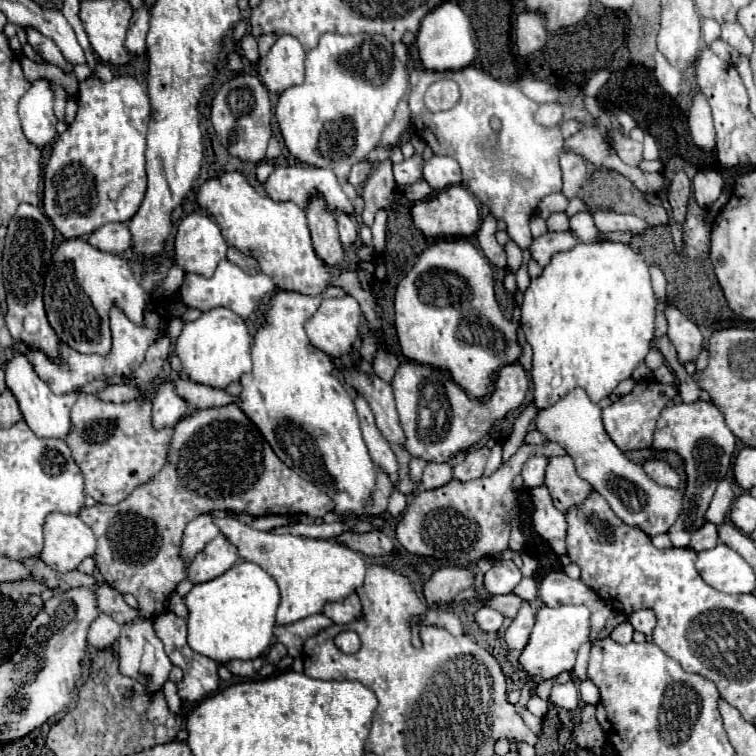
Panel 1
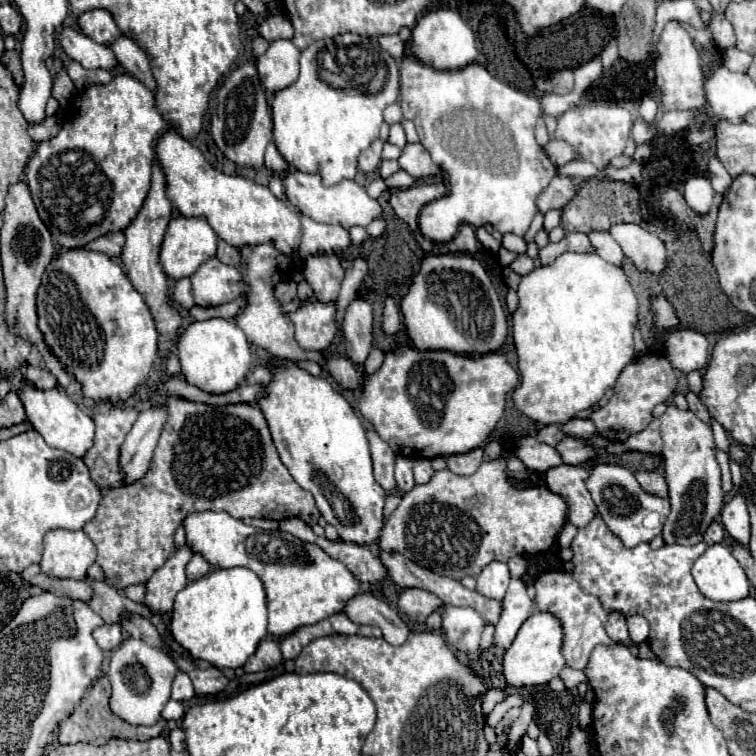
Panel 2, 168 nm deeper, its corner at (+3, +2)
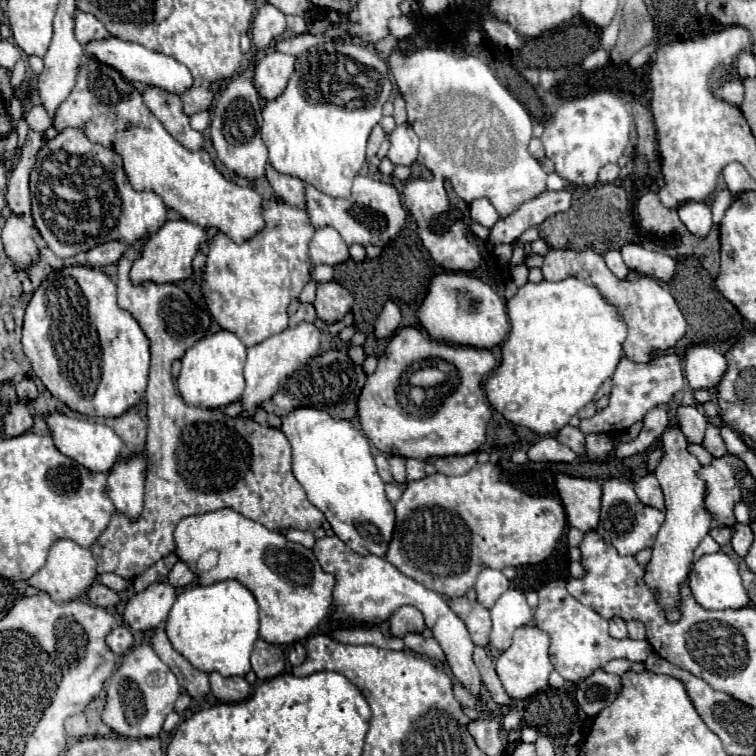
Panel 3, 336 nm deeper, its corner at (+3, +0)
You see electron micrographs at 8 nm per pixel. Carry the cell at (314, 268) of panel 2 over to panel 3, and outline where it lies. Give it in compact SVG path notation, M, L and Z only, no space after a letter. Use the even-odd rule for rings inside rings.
M336 280L318 284L316 302L314 302L318 318L322 318L326 322L340 320L350 310L352 302L354 300L352 300L350 292L342 284L338 284Z

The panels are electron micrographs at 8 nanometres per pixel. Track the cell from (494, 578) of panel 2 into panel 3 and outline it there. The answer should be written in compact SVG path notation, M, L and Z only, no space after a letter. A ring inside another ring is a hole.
M482 568L482 572L478 574L478 582L476 582L478 602L484 608L492 608L496 604L496 600L508 590L508 586L510 586L510 582L500 570Z

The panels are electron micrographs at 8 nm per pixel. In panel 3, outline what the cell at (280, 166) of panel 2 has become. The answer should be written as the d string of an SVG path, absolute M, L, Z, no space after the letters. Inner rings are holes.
M266 164L266 178L272 184L274 192L290 206L304 208L304 182L300 178L280 174L272 168L272 164Z

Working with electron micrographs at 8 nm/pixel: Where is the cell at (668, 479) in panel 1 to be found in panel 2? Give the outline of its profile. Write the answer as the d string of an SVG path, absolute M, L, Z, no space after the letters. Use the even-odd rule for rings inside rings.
M638 472L636 480L640 482L644 492L656 494L660 498L668 496L668 486L666 486L666 480L664 480L662 474L658 474L658 472Z

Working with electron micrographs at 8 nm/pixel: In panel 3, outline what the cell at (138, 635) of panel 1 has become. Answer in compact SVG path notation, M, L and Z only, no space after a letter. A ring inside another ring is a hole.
M148 644L132 646L124 654L118 672L106 682L106 708L102 712L104 724L108 724L116 734L128 738L158 736L164 718L174 710L174 702L180 694L180 684L172 670L154 654Z

